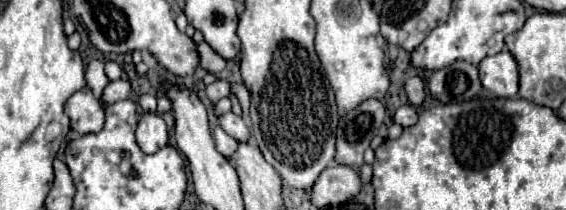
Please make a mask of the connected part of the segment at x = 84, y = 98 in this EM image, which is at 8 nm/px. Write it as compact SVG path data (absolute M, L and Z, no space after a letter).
M83 88L75 92L67 102L65 102L65 112L71 118L71 128L77 134L89 134L89 132L99 132L105 122L105 112L99 104L99 100L93 96L89 88Z

